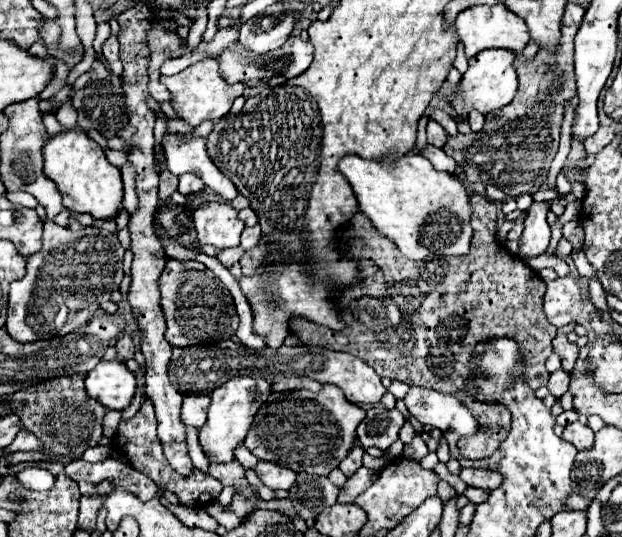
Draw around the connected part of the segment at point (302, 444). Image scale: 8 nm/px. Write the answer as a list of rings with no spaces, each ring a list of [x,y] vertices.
[[[325,384],[317,394],[309,390],[271,392],[255,414],[245,446],[259,460],[281,464],[293,472],[327,476],[355,444],[355,428],[363,416],[365,410],[351,404],[335,384]]]

